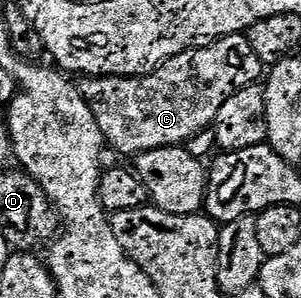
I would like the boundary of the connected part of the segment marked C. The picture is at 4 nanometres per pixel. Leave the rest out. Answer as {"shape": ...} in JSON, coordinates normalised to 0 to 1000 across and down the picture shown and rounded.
{"shape":[[[784,114],[741,121],[704,148],[684,148],[678,161],[631,161],[601,181],[565,188],[545,215],[468,255],[276,262],[259,272],[256,292],[296,369],[309,369],[309,396],[346,473],[365,493],[372,483],[389,507],[412,510],[425,530],[445,530],[465,510],[618,487],[638,460],[691,440],[714,413],[721,369],[748,356],[748,329],[761,329],[814,289],[850,279],[877,242],[880,221],[854,195],[854,181],[841,181],[841,154],[827,154],[817,117]]]}

